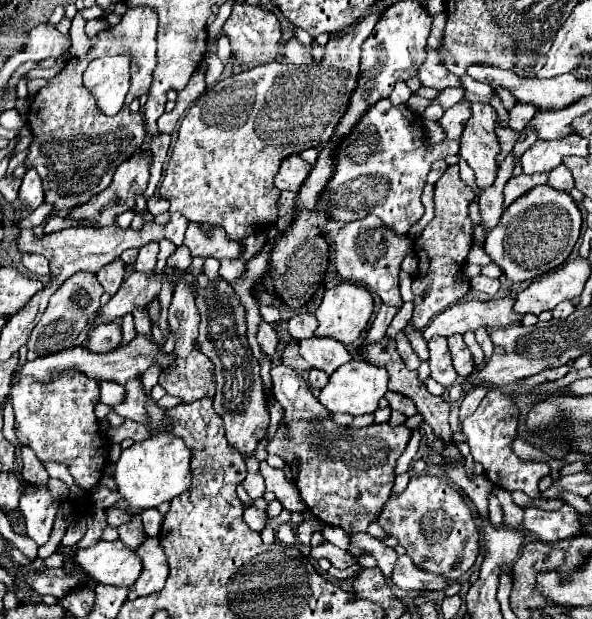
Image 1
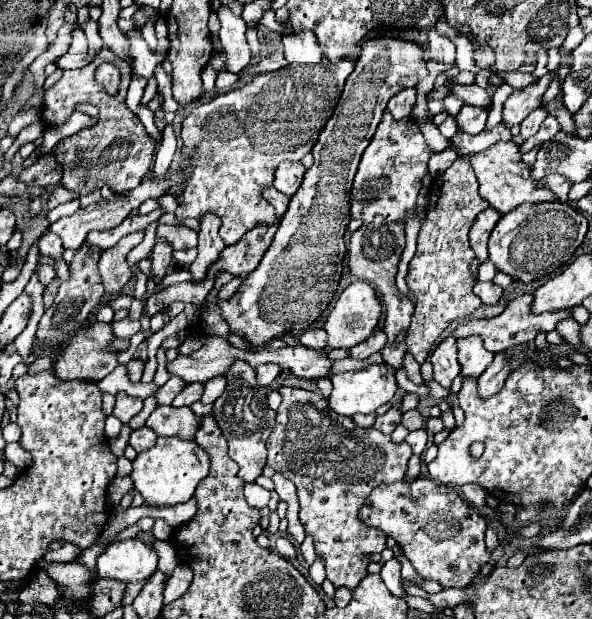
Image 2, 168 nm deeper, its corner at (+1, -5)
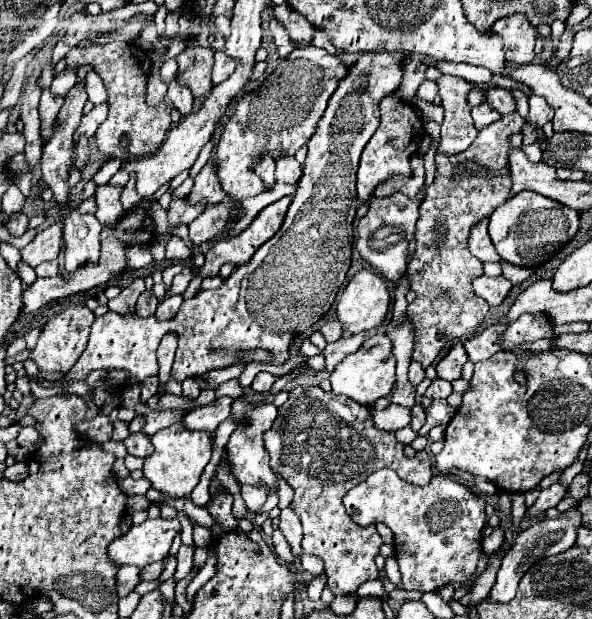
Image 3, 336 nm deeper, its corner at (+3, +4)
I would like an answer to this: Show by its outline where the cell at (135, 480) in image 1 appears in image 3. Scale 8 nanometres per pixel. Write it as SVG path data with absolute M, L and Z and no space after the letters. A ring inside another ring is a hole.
M176 422L164 430L158 430L152 436L152 444L154 444L154 452L148 458L144 458L144 466L142 466L144 478L150 480L152 488L162 492L164 496L172 496L172 498L190 496L192 488L198 484L200 474L212 456L210 434L192 432L184 428L182 422Z

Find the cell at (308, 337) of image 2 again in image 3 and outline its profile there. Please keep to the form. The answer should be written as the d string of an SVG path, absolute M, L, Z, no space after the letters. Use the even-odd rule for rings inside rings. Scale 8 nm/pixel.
M332 320L332 322L326 322L322 328L320 328L322 336L326 338L326 342L334 342L342 336L342 324L338 320Z

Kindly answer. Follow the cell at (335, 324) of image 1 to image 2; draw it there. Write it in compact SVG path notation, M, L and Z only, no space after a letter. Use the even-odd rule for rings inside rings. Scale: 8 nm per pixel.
M366 281L350 283L342 291L342 295L338 297L338 301L336 301L326 325L324 325L324 329L328 333L328 347L330 349L336 349L336 347L350 349L350 347L362 343L364 339L368 339L374 333L374 329L380 321L380 315L382 315L382 305L378 301L378 295L376 295L374 287Z

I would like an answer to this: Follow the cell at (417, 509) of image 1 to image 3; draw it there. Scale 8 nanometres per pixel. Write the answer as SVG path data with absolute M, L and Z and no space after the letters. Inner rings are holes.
M382 468L374 474L370 474L362 484L354 486L344 496L344 506L352 520L360 526L370 524L386 524L394 532L394 548L396 548L396 560L402 574L402 586L404 590L418 590L418 592L434 592L446 584L460 584L468 580L482 556L482 528L486 526L486 514L484 514L484 498L478 498L472 494L470 488L464 484L458 484L456 480L436 474L426 486L414 486L402 478L390 468Z

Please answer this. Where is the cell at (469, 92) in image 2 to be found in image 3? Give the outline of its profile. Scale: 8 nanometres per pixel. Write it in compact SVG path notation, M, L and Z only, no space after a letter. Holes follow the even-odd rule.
M488 86L488 88L482 88L482 94L486 96L486 102L488 102L490 106L494 106L500 114L508 114L508 112L514 112L514 110L516 110L514 98L512 98L510 92L504 90L504 88Z

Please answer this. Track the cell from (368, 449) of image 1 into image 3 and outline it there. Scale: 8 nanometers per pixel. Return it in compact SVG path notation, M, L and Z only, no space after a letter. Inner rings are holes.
M296 386L288 392L288 400L278 408L274 426L264 434L264 446L270 454L272 470L294 488L290 508L304 526L302 550L322 558L332 594L348 596L364 582L376 580L374 556L382 546L382 538L376 526L362 528L354 524L346 514L342 498L378 468L392 468L410 484L428 484L432 478L428 454L422 450L414 458L406 458L404 444L394 438L394 432L378 430L366 406L324 392L320 386Z

